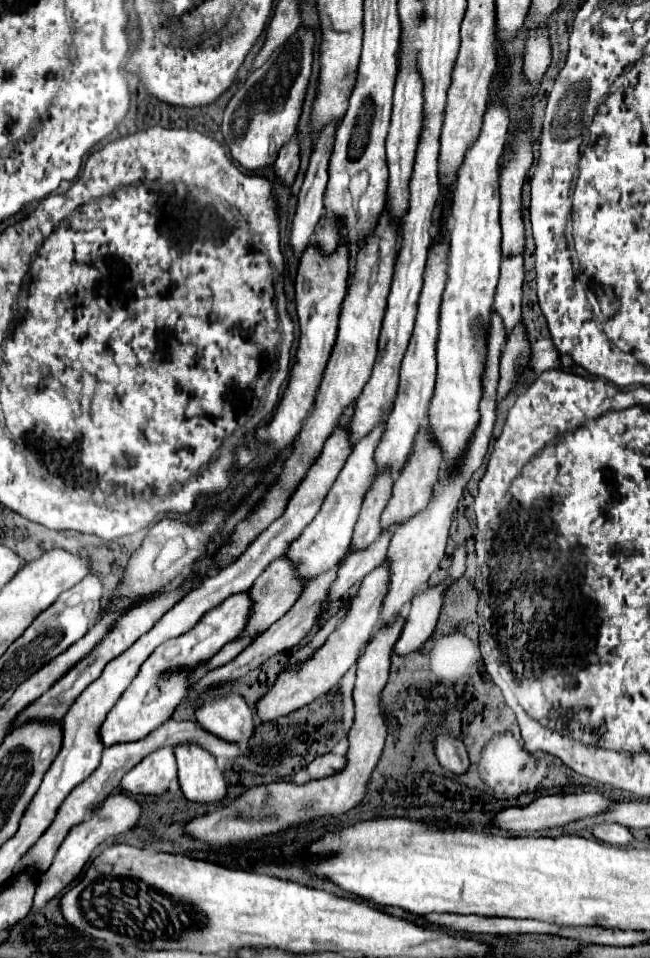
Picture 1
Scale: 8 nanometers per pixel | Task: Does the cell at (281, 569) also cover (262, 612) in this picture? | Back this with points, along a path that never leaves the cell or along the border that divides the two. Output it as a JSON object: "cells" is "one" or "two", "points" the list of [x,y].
{"cells":"one","points":[[279,591]]}

